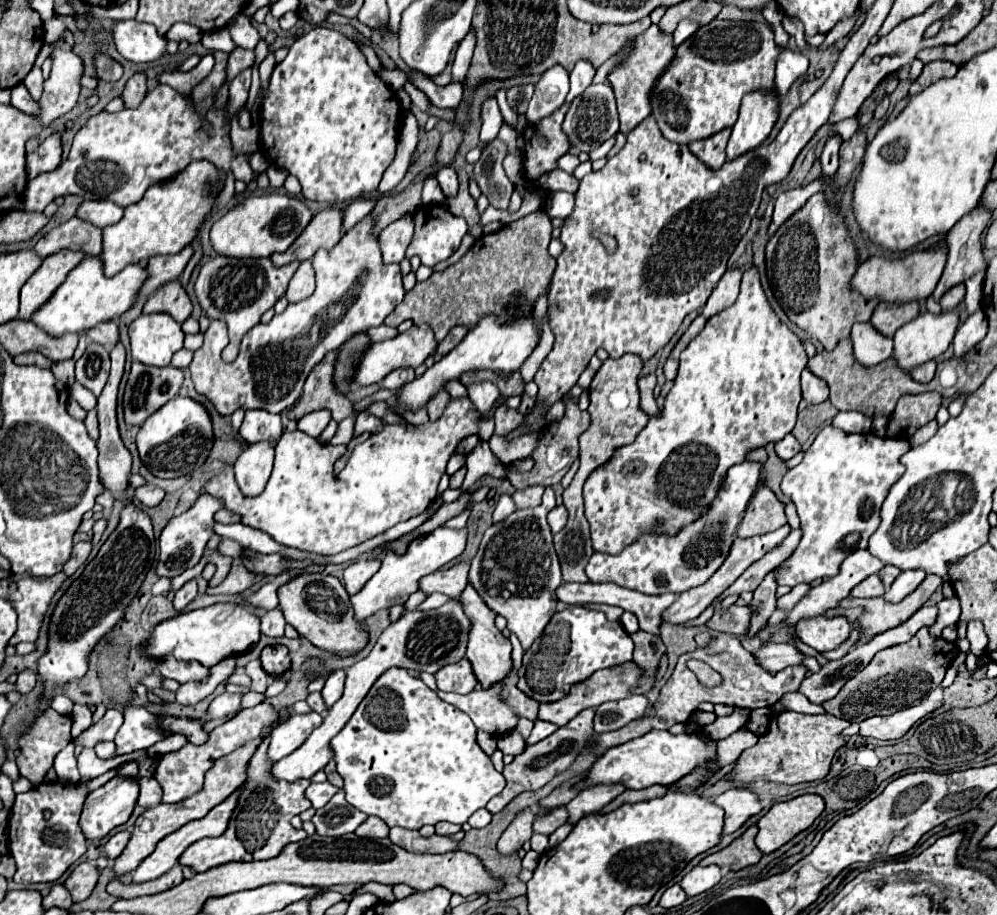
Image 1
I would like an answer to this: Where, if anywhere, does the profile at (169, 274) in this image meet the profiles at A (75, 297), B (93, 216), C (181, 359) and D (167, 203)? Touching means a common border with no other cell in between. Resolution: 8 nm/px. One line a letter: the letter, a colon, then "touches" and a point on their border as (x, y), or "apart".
A: touches (146, 280)
B: apart
C: apart
D: touches (170, 253)

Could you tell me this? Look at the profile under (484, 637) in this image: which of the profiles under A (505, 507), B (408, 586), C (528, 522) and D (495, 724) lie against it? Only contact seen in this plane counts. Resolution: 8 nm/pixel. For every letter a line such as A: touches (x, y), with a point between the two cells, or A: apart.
A: apart
B: apart
C: touches (481, 598)
D: touches (509, 672)

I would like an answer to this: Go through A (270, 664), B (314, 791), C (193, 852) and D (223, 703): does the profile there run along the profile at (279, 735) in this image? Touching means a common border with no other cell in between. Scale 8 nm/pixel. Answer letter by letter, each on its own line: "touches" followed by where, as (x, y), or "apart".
A: apart
B: apart
C: touches (266, 751)
D: apart

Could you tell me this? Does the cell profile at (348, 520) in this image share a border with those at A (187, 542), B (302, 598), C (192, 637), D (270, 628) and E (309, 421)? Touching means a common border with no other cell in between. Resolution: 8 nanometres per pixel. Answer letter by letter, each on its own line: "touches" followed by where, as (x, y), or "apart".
A: touches (214, 497)
B: apart
C: apart
D: apart
E: touches (306, 433)

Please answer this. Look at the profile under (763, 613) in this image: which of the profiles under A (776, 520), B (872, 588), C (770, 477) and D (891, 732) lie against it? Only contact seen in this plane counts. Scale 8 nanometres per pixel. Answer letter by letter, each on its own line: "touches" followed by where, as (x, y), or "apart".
A: apart
B: apart
C: apart
D: apart

